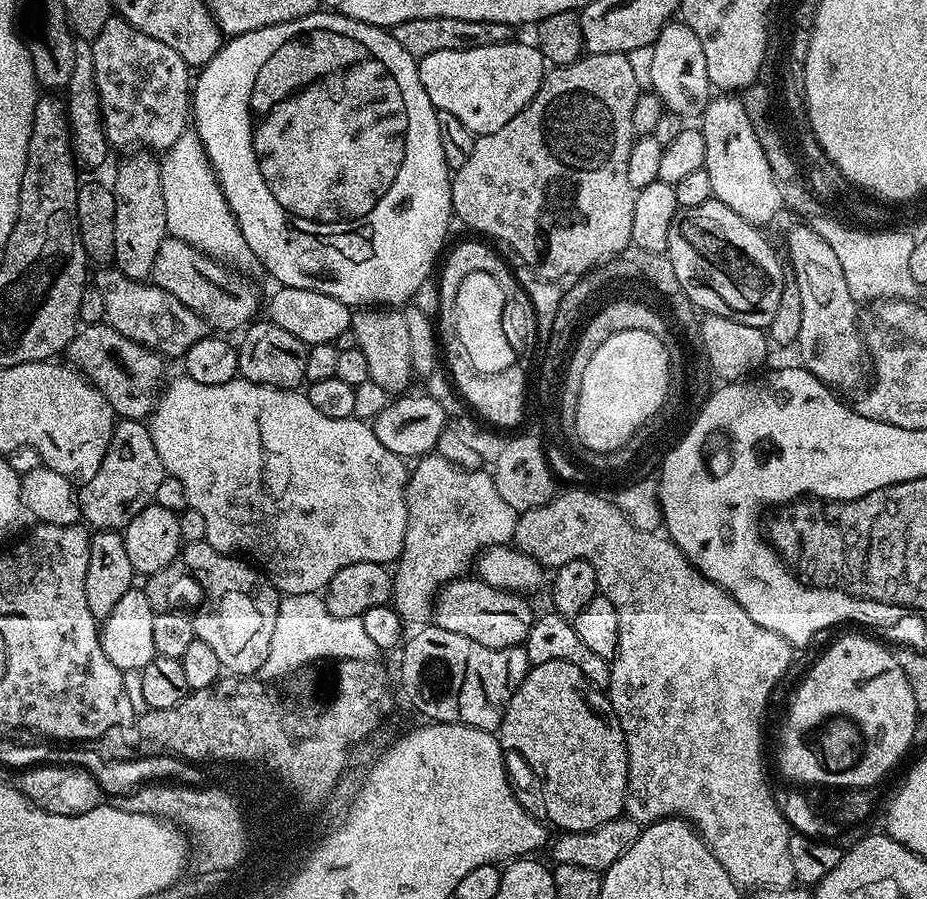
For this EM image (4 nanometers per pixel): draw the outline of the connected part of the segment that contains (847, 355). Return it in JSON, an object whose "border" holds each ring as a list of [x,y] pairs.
{"border":[[[796,223],[788,232],[787,263],[790,265],[791,279],[798,286],[798,298],[802,298],[802,330],[795,343],[795,347],[800,348],[799,363],[837,393],[852,392],[863,382],[864,368],[866,372],[866,340],[860,337],[860,328],[856,325],[858,300],[852,296],[841,263],[826,238],[818,235],[807,223]]]}

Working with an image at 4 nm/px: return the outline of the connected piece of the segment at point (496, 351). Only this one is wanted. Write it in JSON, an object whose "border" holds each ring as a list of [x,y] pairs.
{"border":[[[469,274],[458,286],[454,299],[454,322],[457,338],[466,349],[471,365],[482,374],[498,374],[502,370],[513,367],[517,363],[518,354],[511,346],[509,339],[503,334],[502,312],[506,299],[506,289],[495,281],[490,274]]]}

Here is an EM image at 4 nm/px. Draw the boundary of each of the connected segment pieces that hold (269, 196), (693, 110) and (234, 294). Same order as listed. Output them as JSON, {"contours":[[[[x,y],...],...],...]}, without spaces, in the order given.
{"contours":[[[[317,10],[309,14],[306,18],[298,18],[294,22],[282,22],[278,26],[266,26],[262,30],[247,32],[241,36],[233,36],[220,49],[210,62],[199,69],[197,78],[190,88],[190,120],[194,125],[196,137],[202,142],[204,153],[208,156],[208,161],[212,164],[212,173],[220,183],[220,188],[224,191],[226,202],[238,222],[238,230],[242,230],[242,238],[246,238],[246,246],[256,256],[257,265],[265,268],[277,281],[277,285],[286,288],[297,288],[298,290],[318,290],[318,294],[330,294],[330,298],[338,298],[338,302],[349,306],[404,306],[411,301],[418,286],[426,282],[434,272],[432,263],[441,259],[445,251],[444,239],[448,236],[448,223],[453,223],[454,213],[452,211],[452,182],[450,179],[450,169],[446,162],[446,154],[442,154],[442,138],[438,134],[438,118],[436,117],[436,107],[430,102],[430,94],[426,94],[426,86],[422,86],[422,78],[418,67],[417,57],[406,54],[402,46],[392,37],[391,31],[375,28],[373,24],[358,22],[349,16],[341,16],[338,12],[331,10]]],[[[669,22],[661,30],[651,46],[654,50],[654,58],[650,65],[651,91],[660,99],[663,107],[667,111],[673,112],[674,115],[683,118],[689,118],[689,116],[699,117],[703,113],[704,107],[708,105],[713,86],[708,81],[706,54],[702,54],[702,42],[698,42],[698,34],[694,34],[694,30],[690,30],[690,26],[686,26],[682,22]]],[[[165,237],[159,247],[150,277],[151,283],[173,294],[200,317],[220,332],[239,331],[250,324],[258,310],[258,292],[245,273],[234,273],[196,247],[176,237]]]]}

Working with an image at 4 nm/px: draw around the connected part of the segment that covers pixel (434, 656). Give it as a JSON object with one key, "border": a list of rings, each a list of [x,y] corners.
{"border":[[[424,626],[413,632],[416,633],[407,637],[399,653],[399,691],[400,688],[404,691],[405,698],[424,715],[425,721],[464,724],[467,728],[495,733],[504,717],[504,708],[528,673],[526,650],[522,646],[487,648],[470,642],[462,634],[450,634],[450,630],[435,626]]]}

